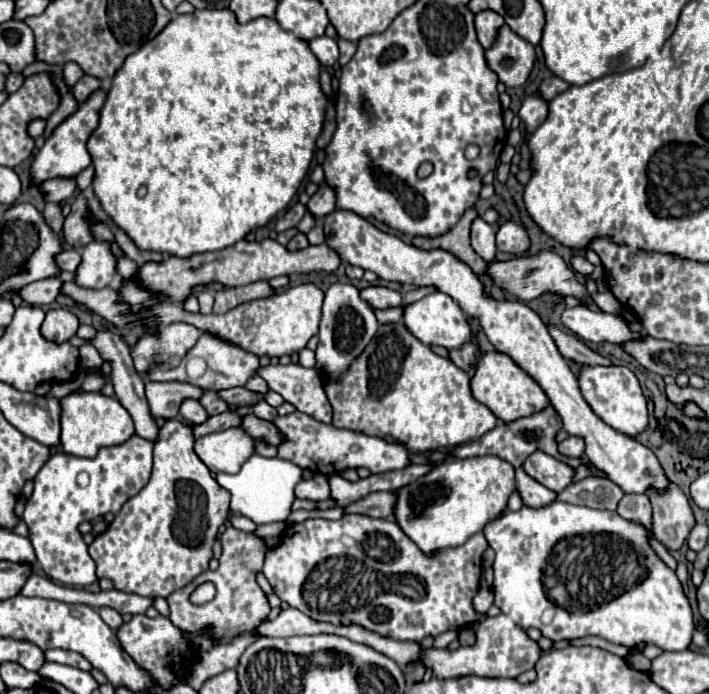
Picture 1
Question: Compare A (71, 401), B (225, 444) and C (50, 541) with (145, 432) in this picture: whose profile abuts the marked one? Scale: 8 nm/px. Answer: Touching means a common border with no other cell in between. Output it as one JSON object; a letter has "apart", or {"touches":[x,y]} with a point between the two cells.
{"A":{"touches":[128,413]},"B":"apart","C":{"touches":[144,438]}}

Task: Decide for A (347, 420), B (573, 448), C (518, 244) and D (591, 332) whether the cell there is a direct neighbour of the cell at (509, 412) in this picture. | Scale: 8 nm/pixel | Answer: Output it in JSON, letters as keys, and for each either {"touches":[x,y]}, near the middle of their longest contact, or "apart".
{"A":{"touches":[480,401]},"B":"apart","C":"apart","D":"apart"}

